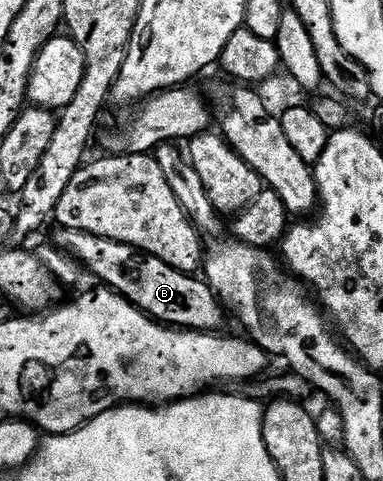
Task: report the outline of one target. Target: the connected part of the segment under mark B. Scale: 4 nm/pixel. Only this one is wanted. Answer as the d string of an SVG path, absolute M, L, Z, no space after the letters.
M57 228L53 244L67 251L79 264L96 277L101 284L124 296L135 307L159 323L181 330L214 333L222 329L225 308L205 280L193 274L172 269L155 255L139 252L126 243L96 237L80 230Z

